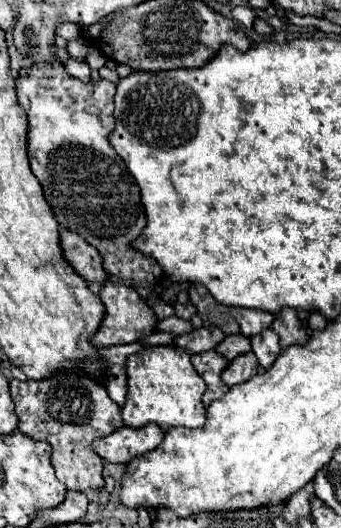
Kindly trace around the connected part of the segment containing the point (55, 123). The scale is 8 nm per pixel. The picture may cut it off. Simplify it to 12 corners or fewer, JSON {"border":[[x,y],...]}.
{"border":[[21,70],[31,170],[111,276],[159,284],[109,80]]}

